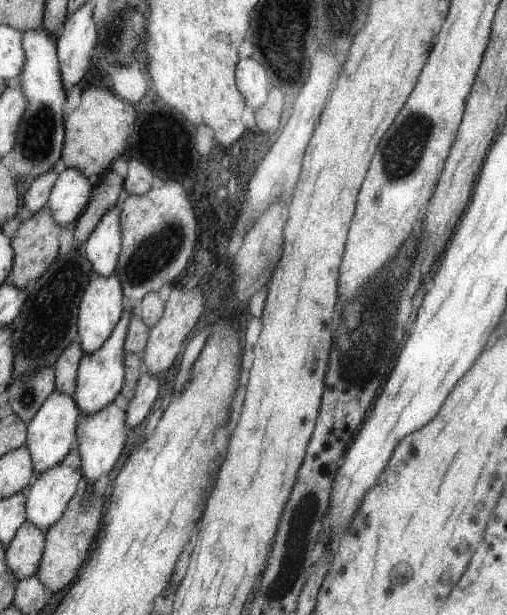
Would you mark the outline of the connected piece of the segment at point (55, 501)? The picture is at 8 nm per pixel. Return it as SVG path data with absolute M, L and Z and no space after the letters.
M76 449L70 452L57 467L39 474L38 480L24 491L28 522L37 525L45 533L52 528L68 510L69 504L72 502L74 494L76 494L76 486L78 486L82 474L81 453Z

